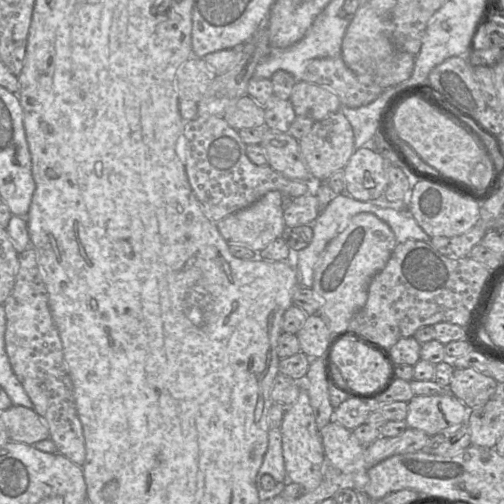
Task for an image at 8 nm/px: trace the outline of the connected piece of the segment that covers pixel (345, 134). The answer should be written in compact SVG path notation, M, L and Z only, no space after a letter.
M341 111L316 121L310 131L299 140L304 163L310 172L310 181L326 182L337 171L343 171L356 150L353 129Z

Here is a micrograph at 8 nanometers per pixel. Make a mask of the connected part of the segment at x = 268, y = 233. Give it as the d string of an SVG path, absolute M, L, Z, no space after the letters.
M270 191L251 206L223 218L216 223L216 226L229 245L241 245L254 251L261 251L276 238L282 236L286 227L283 213L281 192Z

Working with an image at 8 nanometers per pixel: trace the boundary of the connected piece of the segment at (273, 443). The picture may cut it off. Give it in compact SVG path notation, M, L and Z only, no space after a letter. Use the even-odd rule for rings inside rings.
M270 429L267 452L256 476L256 487L261 502L281 495L287 481L282 447L282 434L280 429ZM264 474L272 475L278 482L272 490L264 490L262 488L261 478Z

